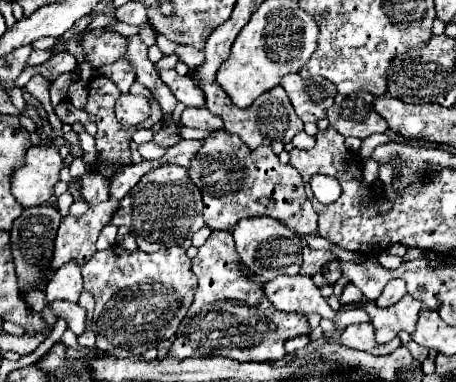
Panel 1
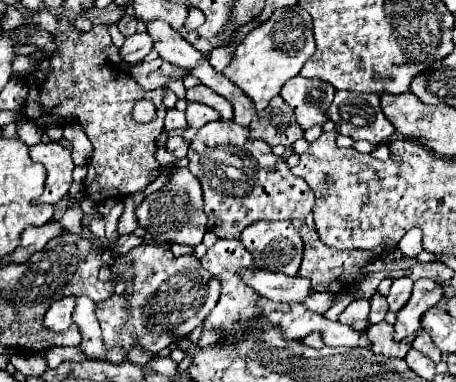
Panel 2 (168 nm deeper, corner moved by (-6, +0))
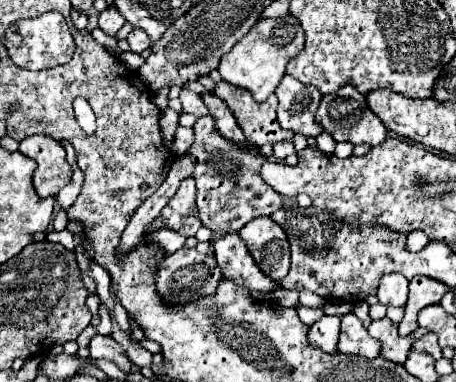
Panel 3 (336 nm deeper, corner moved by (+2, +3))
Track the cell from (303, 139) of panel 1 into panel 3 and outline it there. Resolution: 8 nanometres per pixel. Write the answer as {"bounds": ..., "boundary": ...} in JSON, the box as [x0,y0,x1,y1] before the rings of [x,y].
{"bounds":[274,141,296,159],"boundary":[[[290,141],[276,143],[276,145],[274,145],[274,155],[276,155],[278,159],[284,159],[284,157],[288,157],[288,155],[296,155],[294,143],[290,143]]]}

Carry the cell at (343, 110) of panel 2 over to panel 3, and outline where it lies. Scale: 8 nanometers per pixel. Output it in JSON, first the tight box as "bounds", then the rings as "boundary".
{"bounds":[316,85,386,145],"boundary":[[[344,85],[342,89],[338,89],[332,95],[324,95],[316,111],[316,121],[324,127],[324,131],[328,131],[334,137],[334,141],[352,141],[354,145],[358,143],[378,145],[386,137],[384,123],[380,121],[378,115],[372,113],[372,109],[366,103],[366,97],[358,93],[352,85]]]}

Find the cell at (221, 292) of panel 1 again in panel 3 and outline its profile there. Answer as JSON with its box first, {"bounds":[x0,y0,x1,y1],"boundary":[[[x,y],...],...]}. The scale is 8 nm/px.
{"bounds":[338,313,380,359],"boundary":[[[352,313],[342,317],[340,325],[340,339],[338,339],[338,349],[342,353],[354,353],[362,355],[366,359],[374,359],[380,355],[380,343],[368,335],[368,331],[362,327],[360,319]]]}

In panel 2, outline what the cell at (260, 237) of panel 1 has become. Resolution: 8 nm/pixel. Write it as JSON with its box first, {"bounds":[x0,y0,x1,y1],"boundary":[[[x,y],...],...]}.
{"bounds":[240,222,304,276],"boundary":[[[256,222],[242,232],[240,240],[258,268],[288,276],[298,274],[304,246],[292,222]]]}

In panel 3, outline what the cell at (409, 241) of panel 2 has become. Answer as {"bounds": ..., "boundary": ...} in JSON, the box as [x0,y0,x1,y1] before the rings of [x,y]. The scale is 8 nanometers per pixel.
{"bounds":[406,229,428,253],"boundary":[[[420,229],[410,231],[410,233],[406,235],[406,249],[408,249],[408,251],[412,251],[412,253],[420,251],[426,243],[428,243],[428,237],[426,237],[426,233],[424,233],[424,231],[420,231]]]}

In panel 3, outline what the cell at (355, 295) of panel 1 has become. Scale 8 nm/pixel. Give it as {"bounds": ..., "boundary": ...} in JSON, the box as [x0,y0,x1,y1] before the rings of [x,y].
{"bounds":[308,315,340,353],"boundary":[[[324,315],[318,319],[308,331],[308,343],[318,347],[326,353],[336,353],[336,339],[340,333],[340,317],[338,315]]]}

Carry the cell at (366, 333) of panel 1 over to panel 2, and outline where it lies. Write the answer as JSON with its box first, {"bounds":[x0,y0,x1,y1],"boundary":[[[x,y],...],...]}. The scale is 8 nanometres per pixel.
{"bounds":[366,322,416,358],"boundary":[[[380,322],[380,324],[374,324],[366,330],[368,338],[372,340],[372,352],[376,354],[382,354],[382,356],[394,356],[394,358],[404,358],[408,354],[408,350],[412,348],[412,342],[416,336],[408,336],[400,342],[394,340],[394,326],[386,324],[386,322]]]}

